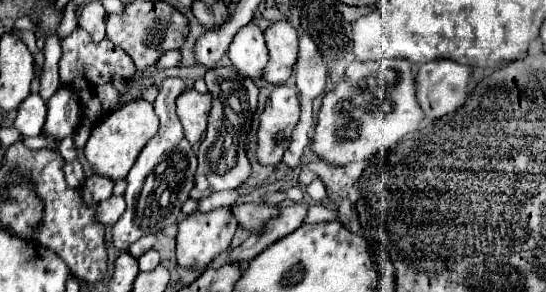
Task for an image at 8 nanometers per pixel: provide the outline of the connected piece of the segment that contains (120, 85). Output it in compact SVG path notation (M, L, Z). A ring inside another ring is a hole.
M77 27L69 37L65 37L61 41L63 47L63 57L59 61L59 73L61 73L61 83L73 85L79 93L81 99L81 107L83 107L83 115L81 115L81 125L79 125L79 133L77 133L77 149L81 149L89 137L91 131L91 123L109 115L119 97L129 89L129 81L135 73L135 65L131 61L131 57L115 47L109 39L103 39L101 45L93 45L89 39L89 33L83 31L81 27Z

